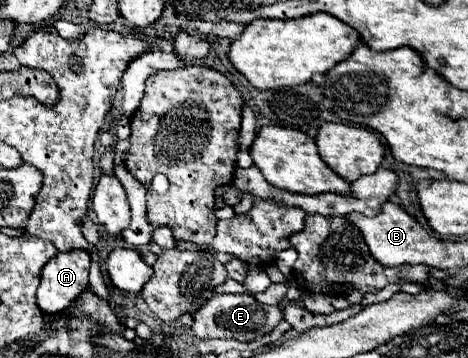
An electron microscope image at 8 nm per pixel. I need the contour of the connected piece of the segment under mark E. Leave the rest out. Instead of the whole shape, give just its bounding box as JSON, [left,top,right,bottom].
[193,294,283,342]

